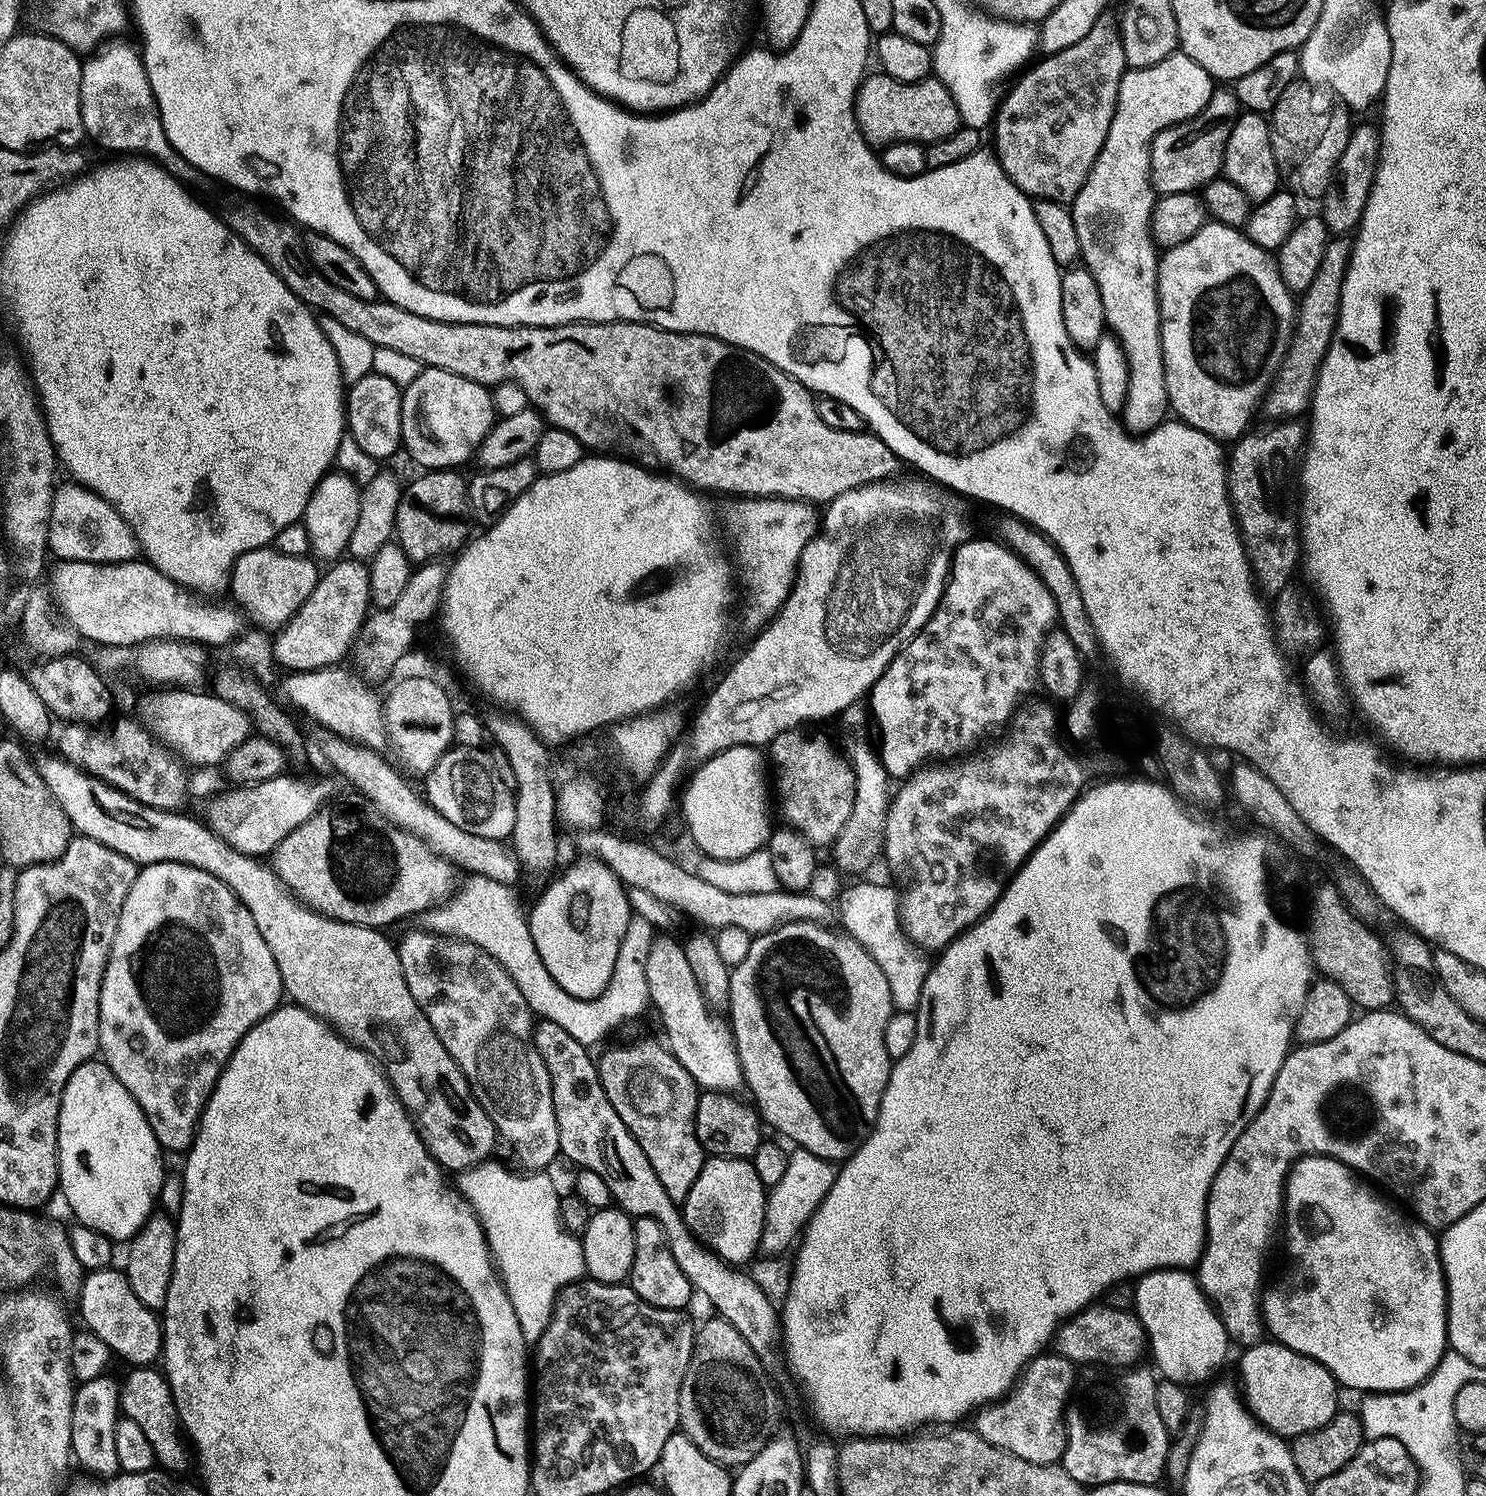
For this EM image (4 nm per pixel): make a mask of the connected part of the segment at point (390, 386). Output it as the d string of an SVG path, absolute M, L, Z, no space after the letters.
M373 370L362 377L360 381L354 381L346 392L344 402L344 415L346 417L346 432L362 451L373 457L373 459L384 462L387 456L392 456L402 448L400 435L402 434L402 395L401 385L396 385L388 376L379 376L379 371Z

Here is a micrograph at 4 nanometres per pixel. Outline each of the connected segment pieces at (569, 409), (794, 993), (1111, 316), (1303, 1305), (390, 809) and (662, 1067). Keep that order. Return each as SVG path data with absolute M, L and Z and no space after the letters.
M240 204L237 208L232 208L228 213L223 214L222 220L232 233L247 244L250 250L254 250L254 254L258 254L258 258L262 258L268 263L270 270L274 270L278 274L278 278L282 278L285 286L309 308L317 313L333 316L342 326L346 326L346 329L366 338L367 342L372 343L376 350L385 348L388 352L397 352L398 355L405 356L408 360L417 360L417 365L441 368L450 374L470 378L470 382L478 382L485 386L509 382L517 384L526 394L529 405L535 408L551 427L566 430L566 434L574 434L574 438L578 438L578 442L593 453L607 454L613 458L639 464L641 468L671 474L673 477L687 480L689 485L695 486L697 489L717 488L720 492L733 492L733 497L736 498L802 500L813 506L827 506L834 498L838 498L838 494L846 494L846 490L854 490L880 481L890 481L897 475L896 471L902 468L901 461L892 455L890 446L886 446L886 442L882 442L872 435L871 431L847 432L826 426L826 422L822 422L822 418L818 418L816 413L817 401L814 399L813 393L809 392L806 386L797 382L794 377L786 375L785 372L778 370L770 362L765 360L762 362L762 374L756 378L754 384L750 384L748 362L754 359L755 354L745 352L743 348L734 348L713 336L703 336L693 332L667 332L652 324L635 324L625 320L615 320L613 324L590 324L587 322L559 324L549 328L526 328L523 326L511 328L497 324L451 324L445 320L431 320L425 316L408 312L396 304L390 304L383 298L359 300L354 294L346 294L346 290L338 290L338 286L326 282L326 278L317 268L312 266L312 261L308 259L305 241L302 236L300 240L299 234L296 233L298 231L297 225L287 219L284 219L285 221L279 220L278 217L271 216L270 213L263 212L262 209L255 208L252 204Z
M798 920L796 923L781 924L780 927L768 932L766 939L776 949L764 960L765 937L753 935L750 951L746 953L746 958L742 958L742 962L738 962L736 968L731 969L729 978L730 994L727 1011L732 1012L730 1031L732 1039L736 1042L740 1068L744 1072L744 1084L752 1091L752 1096L756 1099L755 1111L767 1127L769 1124L774 1131L781 1132L788 1140L793 1140L796 1148L805 1148L810 1154L823 1160L843 1162L862 1147L866 1137L876 1127L882 1094L888 1085L888 1075L892 1073L893 1061L889 1060L886 1054L886 1042L884 1041L886 1022L892 1017L894 1011L890 985L886 983L886 974L882 974L878 962L874 962L874 958L870 958L867 950L853 936L840 930L831 932L823 923Z
M1179 50L1171 52L1162 62L1149 68L1133 68L1125 71L1118 86L1118 98L1106 142L1082 186L1076 199L1071 201L1070 211L1080 243L1083 267L1094 278L1104 307L1104 323L1111 335L1120 342L1120 348L1128 363L1128 385L1122 411L1122 424L1129 433L1143 434L1165 423L1169 415L1168 391L1164 378L1164 359L1160 349L1160 304L1156 301L1156 266L1158 248L1152 239L1152 205L1154 192L1150 174L1150 150L1152 139L1163 128L1171 128L1190 117L1196 116L1208 105L1214 91L1211 74L1202 70L1194 58Z
M1305 1156L1293 1164L1284 1182L1284 1235L1288 1238L1288 1256L1292 1265L1288 1273L1273 1288L1265 1287L1262 1292L1260 1311L1267 1335L1277 1344L1284 1344L1303 1356L1314 1358L1341 1385L1357 1388L1360 1394L1400 1392L1416 1387L1438 1366L1448 1348L1448 1290L1444 1282L1444 1265L1440 1262L1440 1249L1433 1229L1409 1218L1399 1216L1384 1200L1367 1192L1351 1168L1330 1156Z
M332 738L324 744L324 752L336 772L341 772L366 799L371 807L386 817L395 828L408 832L424 843L435 856L443 856L457 869L473 876L485 876L499 884L515 885L515 880L522 876L522 869L512 848L507 843L482 838L478 834L470 834L462 830L462 826L454 826L450 818L446 818L433 806L427 803L406 784L402 777L387 764L385 757L361 744L349 740Z
M636 1040L633 1044L610 1049L598 1060L600 1081L610 1106L618 1110L618 1118L626 1122L626 1130L630 1130L638 1146L642 1146L642 1154L646 1154L666 1194L671 1200L683 1202L688 1193L687 1188L694 1186L694 1178L698 1178L706 1159L705 1150L696 1137L696 1107L700 1101L700 1092L693 1076L677 1062L661 1041L660 1044L656 1040Z

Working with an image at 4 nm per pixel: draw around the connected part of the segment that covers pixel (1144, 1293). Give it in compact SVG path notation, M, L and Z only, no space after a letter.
M1160 1269L1144 1273L1134 1286L1134 1314L1138 1317L1147 1335L1148 1350L1156 1364L1155 1369L1166 1380L1189 1386L1202 1382L1218 1369L1226 1358L1230 1341L1224 1323L1216 1314L1213 1305L1196 1283L1195 1275L1185 1269Z

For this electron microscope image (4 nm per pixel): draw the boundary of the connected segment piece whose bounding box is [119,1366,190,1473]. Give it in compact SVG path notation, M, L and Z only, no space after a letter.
M132 1366L127 1371L124 1380L122 1376L119 1381L120 1411L123 1419L135 1422L141 1428L142 1434L146 1434L146 1439L154 1450L156 1463L161 1469L165 1468L165 1473L186 1471L188 1460L190 1464L190 1452L182 1439L180 1416L176 1413L176 1403L167 1376L156 1366Z

